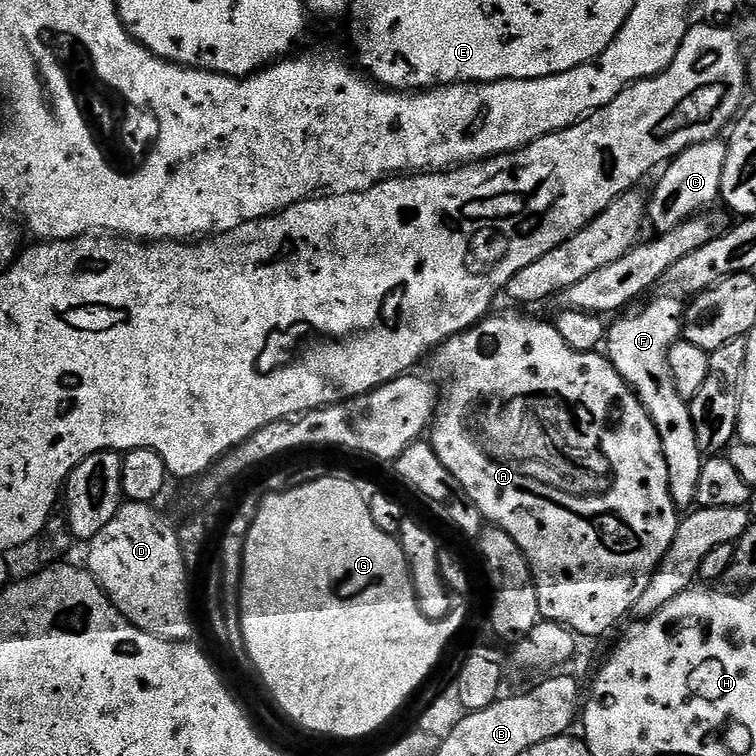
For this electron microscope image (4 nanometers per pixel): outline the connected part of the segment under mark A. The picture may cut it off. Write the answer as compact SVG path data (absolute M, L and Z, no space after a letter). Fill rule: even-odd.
M508 312L505 316L489 314L465 332L452 336L439 348L434 356L448 379L448 385L442 388L442 395L436 405L436 414L430 425L430 443L434 454L442 458L442 466L454 474L460 488L474 502L481 517L491 527L506 530L510 538L522 550L528 559L532 571L532 579L536 581L538 594L538 610L544 620L561 624L575 632L577 637L604 636L627 612L636 607L638 598L650 586L650 578L656 567L662 562L666 550L670 550L670 542L674 542L674 534L682 519L674 498L670 498L670 482L666 470L666 458L662 454L662 438L658 438L658 430L646 414L628 383L620 377L618 370L609 364L607 355L599 351L575 352L566 342L562 342L562 334L558 334L555 323L543 324L532 316L519 316L516 312Z

